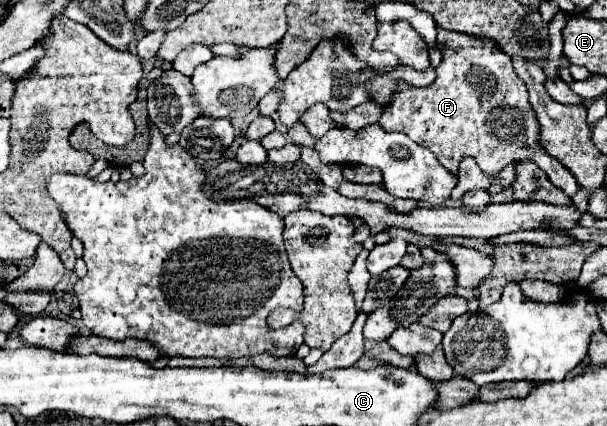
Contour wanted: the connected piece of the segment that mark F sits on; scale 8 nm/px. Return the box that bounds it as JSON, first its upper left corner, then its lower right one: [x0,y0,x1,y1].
[378,26,578,196]

